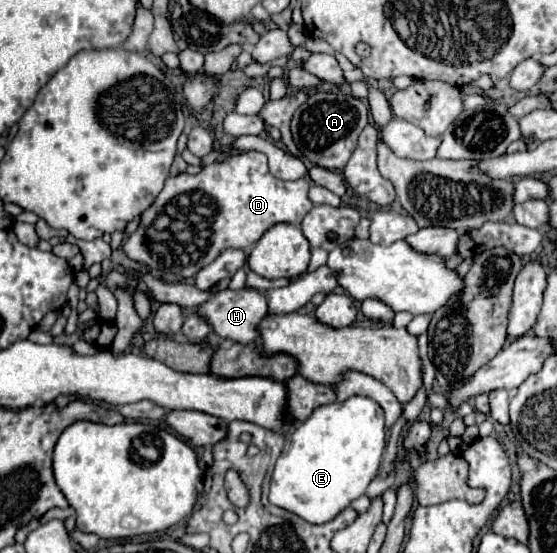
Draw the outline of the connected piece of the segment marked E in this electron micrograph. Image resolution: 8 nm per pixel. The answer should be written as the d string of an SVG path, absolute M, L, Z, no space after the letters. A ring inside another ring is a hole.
M353 395L343 403L317 407L291 435L271 475L269 501L309 523L327 523L353 499L365 495L385 449L383 411L373 399Z

